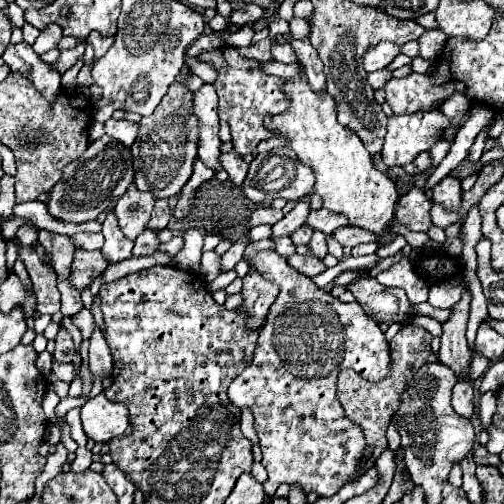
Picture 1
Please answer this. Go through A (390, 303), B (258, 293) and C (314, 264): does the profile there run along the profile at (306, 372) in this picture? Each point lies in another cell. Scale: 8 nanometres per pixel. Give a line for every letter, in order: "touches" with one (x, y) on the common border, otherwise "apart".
A: touches (366, 312)
B: touches (273, 284)
C: touches (298, 270)

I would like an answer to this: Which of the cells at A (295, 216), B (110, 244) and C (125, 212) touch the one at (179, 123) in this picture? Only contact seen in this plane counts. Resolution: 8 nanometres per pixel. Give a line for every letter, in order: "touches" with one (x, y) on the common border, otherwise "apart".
A: apart
B: apart
C: touches (143, 191)

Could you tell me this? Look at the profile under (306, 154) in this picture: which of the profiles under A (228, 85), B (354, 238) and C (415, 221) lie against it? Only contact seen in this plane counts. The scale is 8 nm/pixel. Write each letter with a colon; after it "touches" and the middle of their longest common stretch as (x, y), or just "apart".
A: touches (277, 113)
B: touches (364, 229)
C: touches (396, 206)

